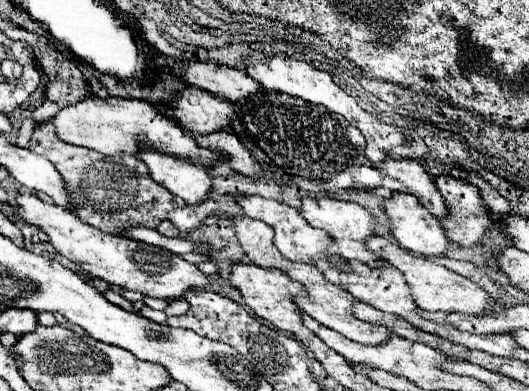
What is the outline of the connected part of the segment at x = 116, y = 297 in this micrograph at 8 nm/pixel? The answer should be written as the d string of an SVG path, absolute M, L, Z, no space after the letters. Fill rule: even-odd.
M107 290L103 293L103 295L109 302L121 307L122 309L125 309L126 311L134 311L132 303L126 300L119 293L115 293L112 290Z

